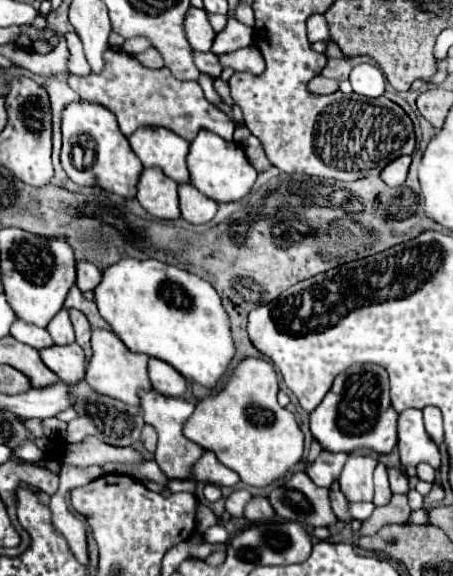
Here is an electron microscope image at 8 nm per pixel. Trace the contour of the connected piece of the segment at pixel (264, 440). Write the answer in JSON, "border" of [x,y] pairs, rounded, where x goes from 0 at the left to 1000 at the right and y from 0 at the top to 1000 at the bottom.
{"border":[[[543,620],[517,637],[490,679],[433,696],[433,710],[406,734],[402,752],[521,818],[534,839],[587,845],[653,807],[671,780],[671,752],[649,720],[614,703],[609,686],[614,655],[600,634],[574,620]]]}

